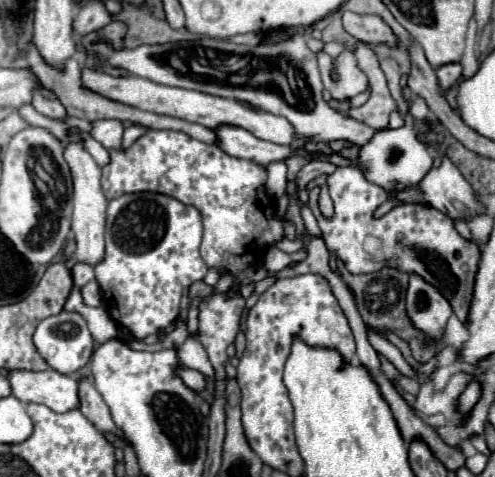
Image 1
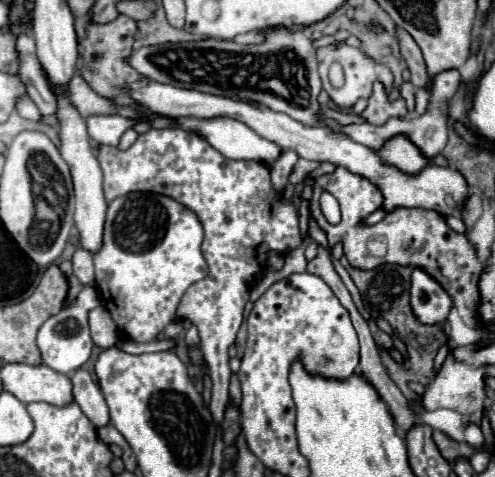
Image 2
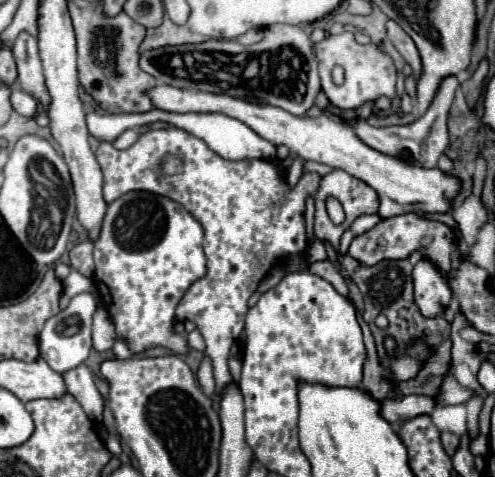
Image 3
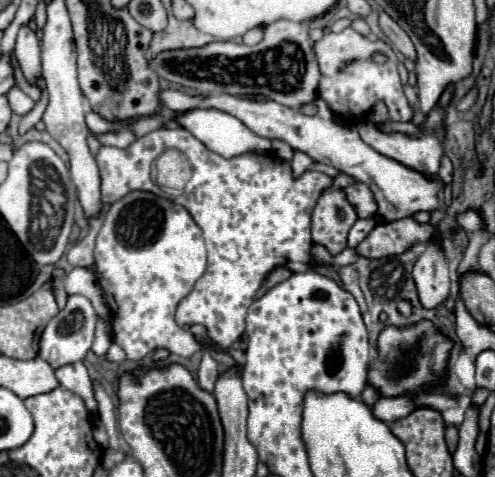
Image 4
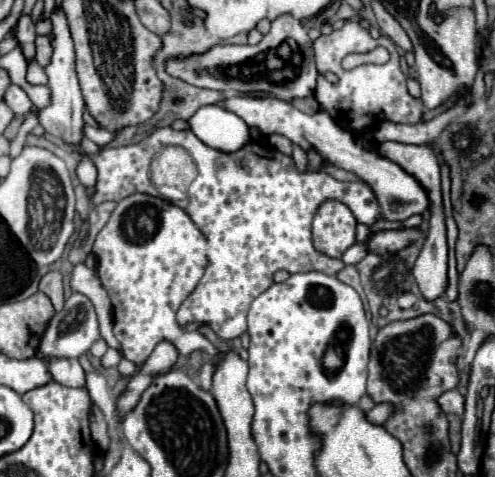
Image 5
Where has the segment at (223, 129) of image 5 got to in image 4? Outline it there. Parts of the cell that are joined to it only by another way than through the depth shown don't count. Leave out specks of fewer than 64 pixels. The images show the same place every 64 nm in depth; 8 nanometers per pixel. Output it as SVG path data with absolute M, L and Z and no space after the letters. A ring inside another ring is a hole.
M196 108L196 110L190 110L182 116L178 116L176 120L180 122L180 126L184 126L188 132L192 132L200 142L204 142L206 148L218 152L224 158L234 158L234 156L240 156L240 154L246 154L246 152L266 152L266 150L272 148L268 138L256 136L236 116L214 110L214 108Z

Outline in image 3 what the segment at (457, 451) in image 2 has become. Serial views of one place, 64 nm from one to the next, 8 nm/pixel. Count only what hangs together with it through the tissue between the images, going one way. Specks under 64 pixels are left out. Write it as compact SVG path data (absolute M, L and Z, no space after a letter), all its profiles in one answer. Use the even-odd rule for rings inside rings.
M442 432L442 446L444 446L444 450L446 450L448 456L452 456L452 454L456 452L458 444L460 444L460 440L458 440L456 434L452 434L452 432Z

